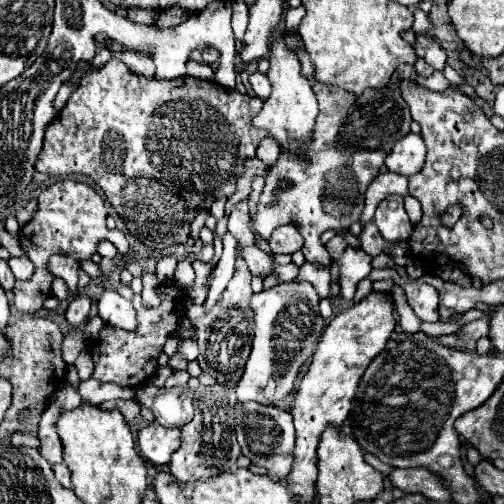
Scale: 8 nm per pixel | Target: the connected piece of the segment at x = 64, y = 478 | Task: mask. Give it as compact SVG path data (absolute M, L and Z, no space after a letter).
M64 462L54 466L54 474L56 474L56 480L58 480L64 488L70 488L70 486L72 486L72 484L70 484L70 476L72 476L72 472L68 470L68 466L66 466Z

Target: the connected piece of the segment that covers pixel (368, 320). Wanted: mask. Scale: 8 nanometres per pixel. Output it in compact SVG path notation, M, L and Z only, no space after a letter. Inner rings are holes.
M372 292L348 310L340 312L326 324L322 332L316 354L312 356L308 372L300 380L296 398L290 406L296 426L296 464L292 466L292 474L288 474L286 482L290 484L292 494L300 496L304 502L312 502L316 498L316 452L320 444L318 438L328 424L342 426L342 422L346 420L364 370L386 348L394 332L392 310L394 302L388 292Z

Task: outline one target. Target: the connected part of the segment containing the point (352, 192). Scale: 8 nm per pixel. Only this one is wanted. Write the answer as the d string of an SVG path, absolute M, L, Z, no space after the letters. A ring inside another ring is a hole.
M396 78L384 90L366 90L360 98L320 82L312 82L312 90L320 106L316 130L312 134L312 166L304 170L300 162L292 162L292 158L280 154L278 162L266 176L254 218L254 230L262 238L270 238L272 228L290 222L298 224L304 238L301 248L304 258L308 262L330 266L332 258L326 246L320 244L320 234L330 228L350 228L350 224L360 220L366 188L378 176L378 170L392 146L410 134L412 114L400 94ZM280 180L288 180L290 186L276 192Z

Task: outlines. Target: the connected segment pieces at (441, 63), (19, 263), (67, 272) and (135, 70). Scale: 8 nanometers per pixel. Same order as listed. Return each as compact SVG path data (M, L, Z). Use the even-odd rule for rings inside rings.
M418 36L418 44L414 46L416 48L416 52L418 52L418 56L420 58L424 58L434 70L444 70L444 66L446 66L446 52L442 50L442 46L436 42L436 40L432 40L430 36Z
M28 256L10 258L10 260L8 260L8 266L10 266L10 270L14 272L14 276L16 276L18 280L30 280L32 274L34 274L34 264L30 262Z
M56 256L56 258L52 258L52 274L56 274L56 278L62 278L70 286L70 290L76 290L80 262L76 262L74 258Z
M134 51L114 52L112 56L122 60L133 74L143 75L148 78L155 77L155 66L149 56Z

